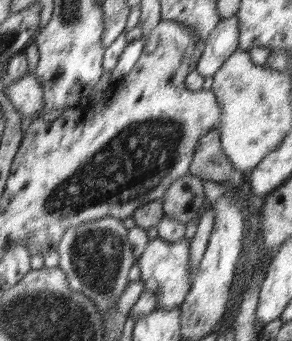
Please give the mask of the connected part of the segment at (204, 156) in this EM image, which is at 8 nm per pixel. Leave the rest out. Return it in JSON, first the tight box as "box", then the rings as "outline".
{"box":[189,127,237,183],"outline":[[[218,127],[211,128],[199,138],[189,171],[203,181],[217,183],[237,177],[232,163],[223,153]]]}

